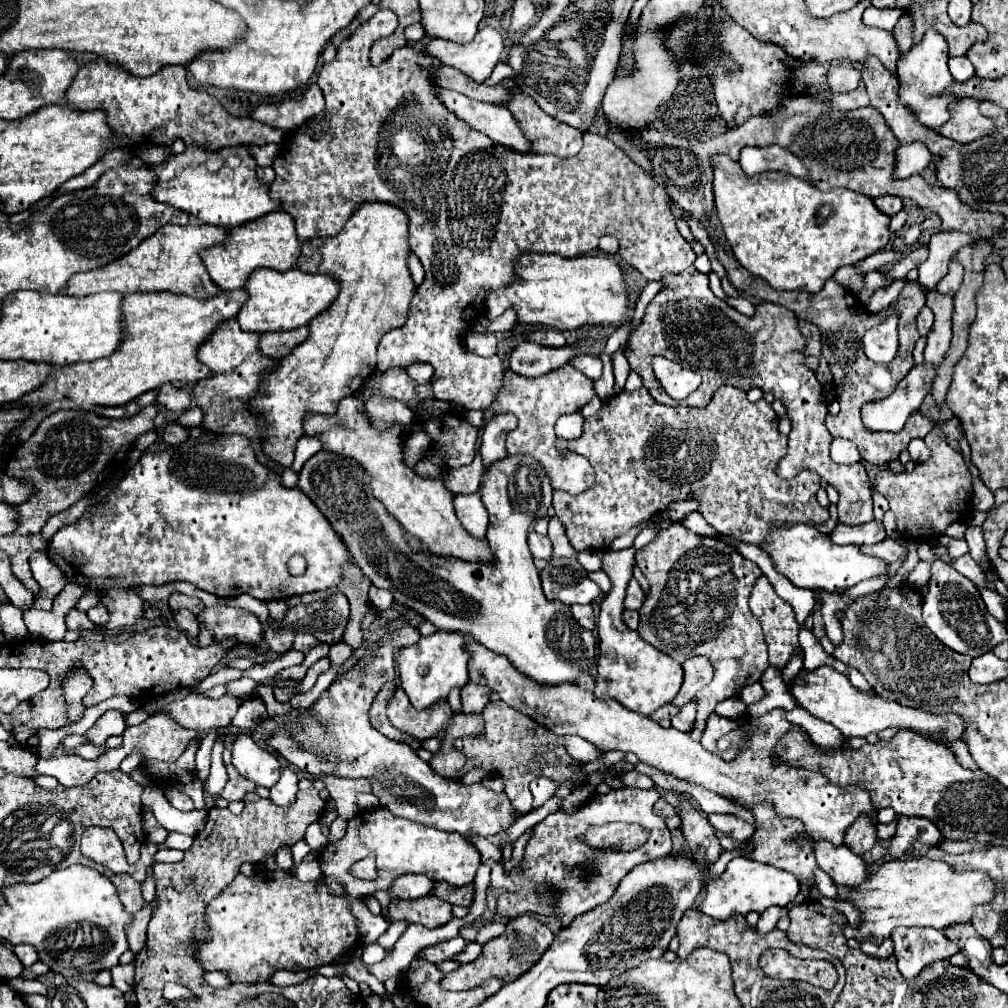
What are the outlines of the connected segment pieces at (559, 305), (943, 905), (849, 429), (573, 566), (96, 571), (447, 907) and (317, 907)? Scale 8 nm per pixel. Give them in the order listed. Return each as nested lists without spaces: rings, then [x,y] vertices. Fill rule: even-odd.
[[[523,254],[515,260],[515,284],[499,288],[487,294],[485,300],[487,318],[493,320],[505,310],[513,308],[517,314],[517,324],[543,324],[555,330],[577,330],[593,324],[613,324],[621,326],[631,314],[631,302],[627,298],[625,276],[621,268],[603,256],[579,256],[579,258],[561,258],[555,254]]]
[[[927,858],[889,860],[879,868],[869,870],[859,888],[839,888],[839,900],[853,904],[853,908],[861,914],[859,928],[845,922],[843,934],[857,940],[873,936],[879,944],[883,938],[891,936],[891,930],[897,926],[931,926],[943,930],[959,922],[965,924],[973,916],[973,908],[989,904],[995,892],[997,884],[981,872],[957,874],[951,866]]]
[[[717,246],[717,258],[723,262],[723,266],[727,270],[727,278],[731,280],[731,284],[739,292],[743,292],[745,296],[753,296],[753,298],[759,298],[759,300],[773,302],[773,304],[783,304],[787,310],[795,312],[797,318],[801,318],[805,322],[811,322],[819,328],[821,340],[823,340],[823,356],[827,358],[829,368],[833,372],[835,398],[841,404],[841,412],[837,416],[827,416],[827,420],[825,420],[825,426],[831,432],[831,436],[839,436],[839,438],[847,438],[847,440],[855,442],[855,446],[859,448],[861,458],[865,462],[883,466],[891,460],[897,460],[899,452],[907,448],[909,440],[913,440],[913,438],[923,439],[936,426],[936,421],[922,416],[919,412],[913,412],[909,416],[909,420],[905,422],[903,430],[897,432],[897,434],[893,434],[893,432],[871,432],[863,426],[863,420],[861,420],[863,404],[881,400],[887,394],[891,394],[897,388],[897,382],[903,380],[907,376],[907,372],[913,368],[913,346],[919,338],[915,318],[917,318],[919,310],[925,306],[925,292],[921,290],[921,286],[917,282],[907,282],[905,288],[901,290],[899,298],[895,300],[895,304],[887,312],[871,314],[871,312],[867,312],[867,308],[863,308],[863,302],[855,294],[841,288],[833,278],[827,280],[823,290],[817,292],[817,294],[779,292],[779,290],[773,290],[769,284],[765,288],[763,278],[749,274],[745,268],[739,266],[739,262],[731,254],[727,254],[719,246]],[[891,314],[899,316],[899,352],[891,362],[877,364],[877,362],[873,362],[865,356],[861,338],[863,338],[863,332],[867,332],[869,328],[879,324],[879,320],[883,320],[883,316],[891,316]]]
[[[551,558],[541,570],[543,592],[547,600],[571,604],[591,604],[601,598],[601,588],[587,578],[587,572],[575,558]]]
[[[227,434],[227,436],[219,436],[217,442],[213,444],[199,444],[199,446],[191,446],[185,452],[173,452],[173,450],[163,450],[163,452],[145,452],[139,462],[123,476],[123,480],[97,504],[91,506],[75,524],[63,526],[51,540],[49,544],[49,558],[61,568],[61,572],[65,574],[67,580],[71,582],[79,582],[85,588],[93,588],[93,590],[111,590],[111,588],[135,588],[141,584],[147,586],[163,586],[167,582],[191,582],[193,586],[211,592],[215,596],[239,596],[239,594],[249,594],[255,596],[257,600],[269,602],[269,600],[281,600],[281,598],[289,598],[289,596],[299,596],[305,592],[317,592],[317,590],[325,590],[329,586],[335,586],[341,580],[341,566],[345,562],[351,560],[347,546],[343,544],[343,540],[335,534],[335,530],[331,528],[331,524],[327,522],[327,518],[319,512],[319,508],[299,490],[287,490],[281,486],[279,482],[279,474],[275,474],[273,470],[261,466],[255,456],[253,456],[253,448],[249,446],[247,438],[241,434]],[[293,554],[303,554],[307,560],[307,574],[305,576],[291,576],[287,572],[287,560]]]
[[[423,896],[417,900],[393,898],[383,912],[389,922],[405,920],[407,924],[421,924],[425,928],[439,928],[447,924],[451,916],[451,904],[439,900],[437,896]]]
[[[263,872],[257,876],[237,874],[235,880],[223,890],[223,894],[219,894],[215,900],[211,900],[211,904],[207,904],[205,912],[209,934],[195,950],[195,958],[207,972],[227,972],[225,976],[229,976],[233,984],[267,982],[277,970],[297,972],[331,964],[339,954],[345,954],[345,950],[359,946],[357,922],[349,910],[349,904],[339,896],[331,896],[323,880],[301,882],[289,872],[279,878],[269,878]]]

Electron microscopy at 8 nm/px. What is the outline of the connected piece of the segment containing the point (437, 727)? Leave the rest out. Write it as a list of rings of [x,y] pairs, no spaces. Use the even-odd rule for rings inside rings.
[[[397,688],[387,704],[387,716],[397,730],[423,742],[431,736],[439,736],[449,726],[453,710],[447,700],[439,700],[435,708],[415,710],[403,690]]]

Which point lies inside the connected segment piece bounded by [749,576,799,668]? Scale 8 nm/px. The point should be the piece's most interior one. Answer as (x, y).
(776, 616)

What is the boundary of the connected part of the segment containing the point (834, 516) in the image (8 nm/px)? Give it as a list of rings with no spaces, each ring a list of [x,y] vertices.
[[[831,503],[829,507],[830,507],[829,513],[831,518],[827,522],[825,522],[825,524],[820,525],[807,524],[807,525],[817,528],[817,530],[819,530],[820,532],[830,533],[838,521],[838,513],[837,513],[837,506],[835,504]]]

